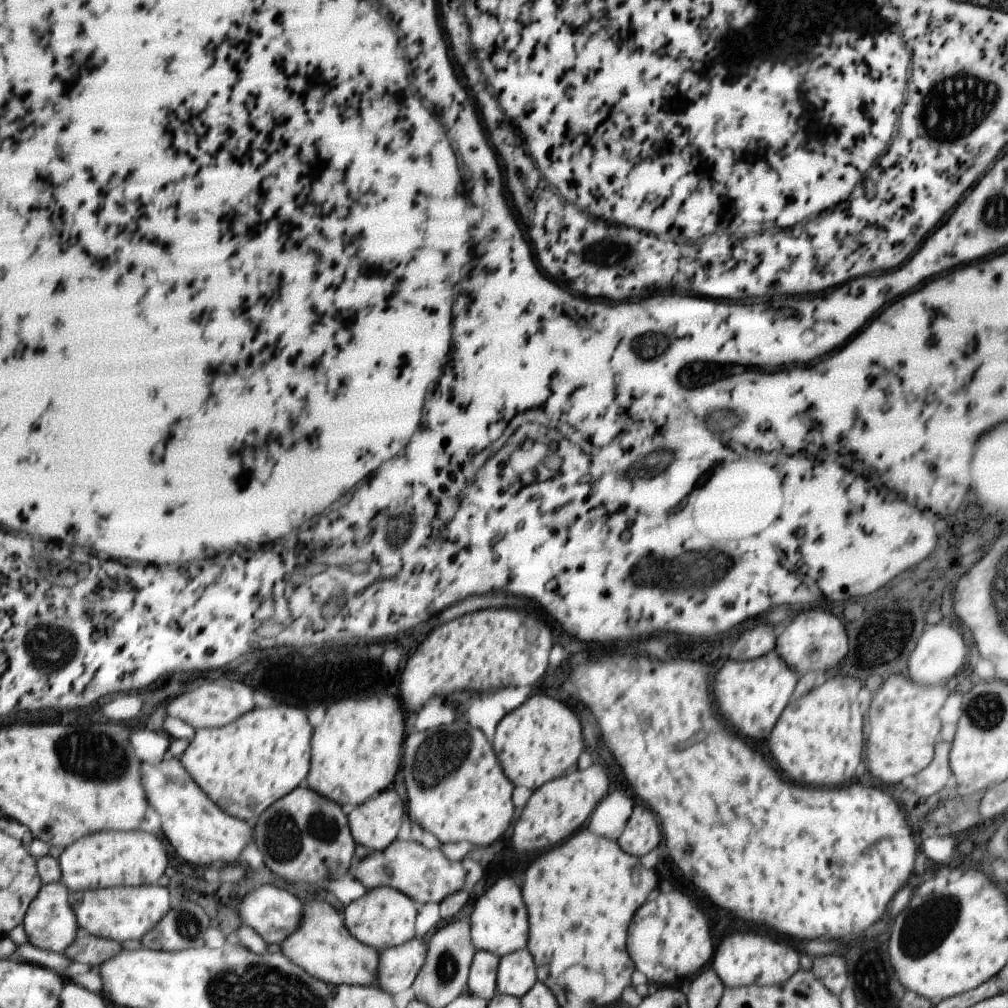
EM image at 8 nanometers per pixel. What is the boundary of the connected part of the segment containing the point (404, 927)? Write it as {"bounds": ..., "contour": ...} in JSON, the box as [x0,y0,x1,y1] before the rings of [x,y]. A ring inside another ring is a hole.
{"bounds":[344,886,417,950],"contour":[[[389,886],[367,889],[367,894],[344,908],[345,928],[358,940],[377,950],[385,950],[412,940],[415,936],[417,910],[408,895]]]}

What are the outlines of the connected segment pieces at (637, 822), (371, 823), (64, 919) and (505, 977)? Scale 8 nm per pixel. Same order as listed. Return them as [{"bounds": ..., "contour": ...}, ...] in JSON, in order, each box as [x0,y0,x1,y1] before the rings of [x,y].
[{"bounds":[617,806,659,856],"contour":[[[643,806],[632,808],[617,842],[621,842],[621,850],[629,850],[629,854],[635,856],[643,856],[653,850],[659,844],[659,832],[653,814]]]},{"bounds":[349,790,403,852],"contour":[[[382,790],[349,812],[349,830],[357,844],[369,852],[387,849],[399,830],[399,822],[403,822],[401,816],[399,796],[393,790]]]},{"bounds":[23,880,79,952],"contour":[[[59,880],[59,882],[44,884],[39,890],[37,898],[31,902],[25,920],[23,920],[23,928],[25,934],[29,936],[29,944],[34,944],[43,950],[51,950],[51,952],[65,952],[67,948],[77,940],[79,934],[79,922],[77,922],[77,914],[71,908],[69,892],[71,890]]]},{"bounds":[496,948,539,997],"contour":[[[526,948],[500,957],[499,972],[496,973],[496,992],[523,997],[539,979],[536,977],[535,960]]]}]

